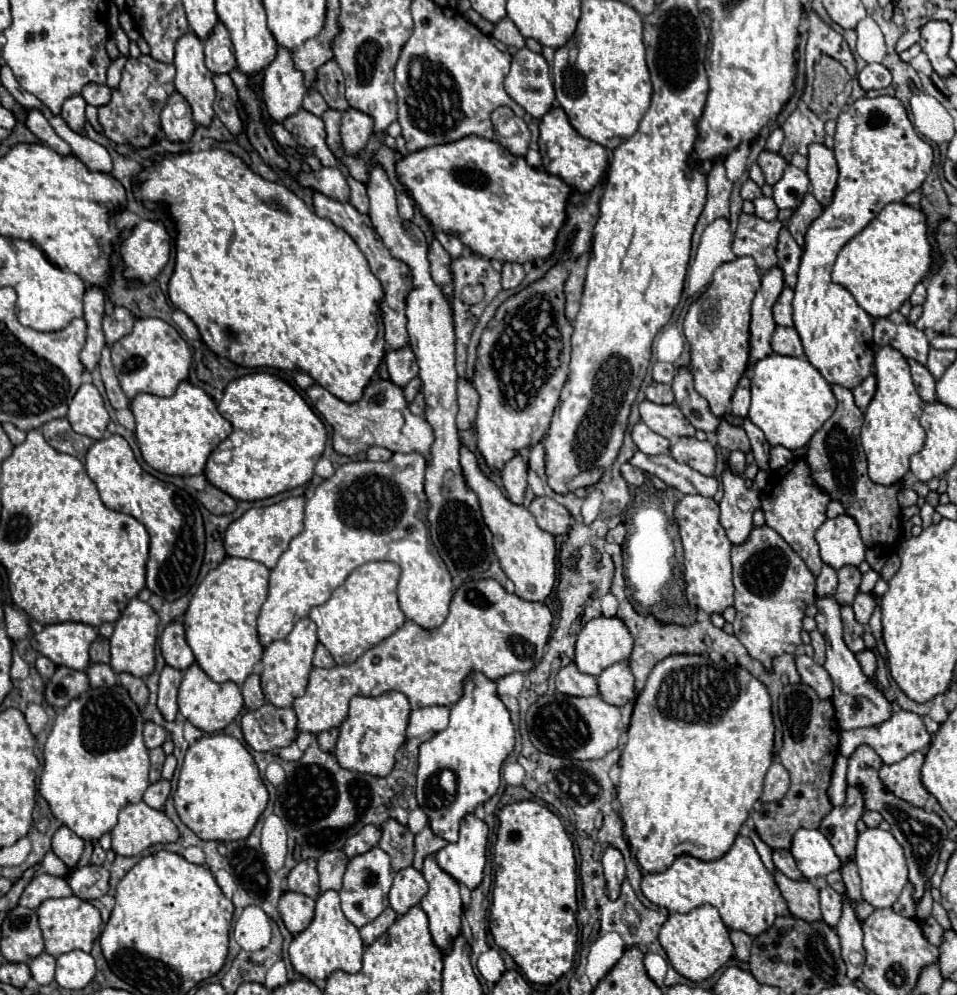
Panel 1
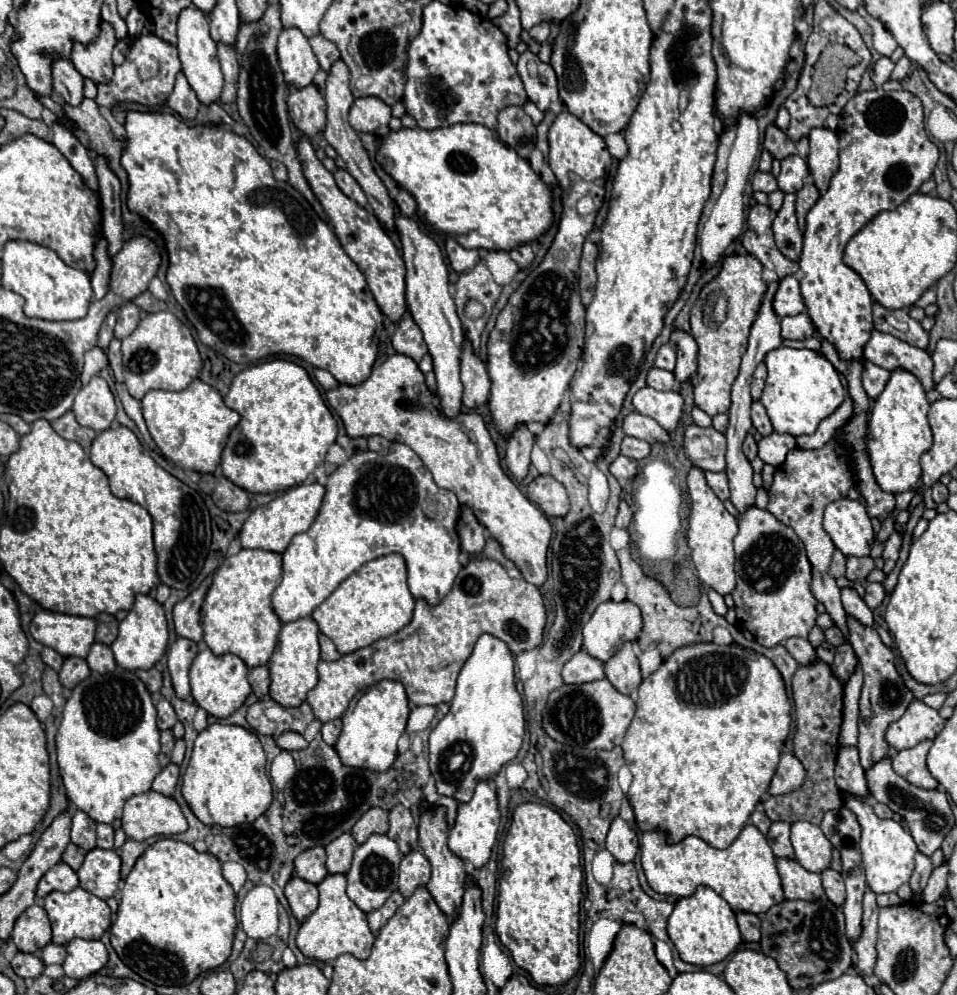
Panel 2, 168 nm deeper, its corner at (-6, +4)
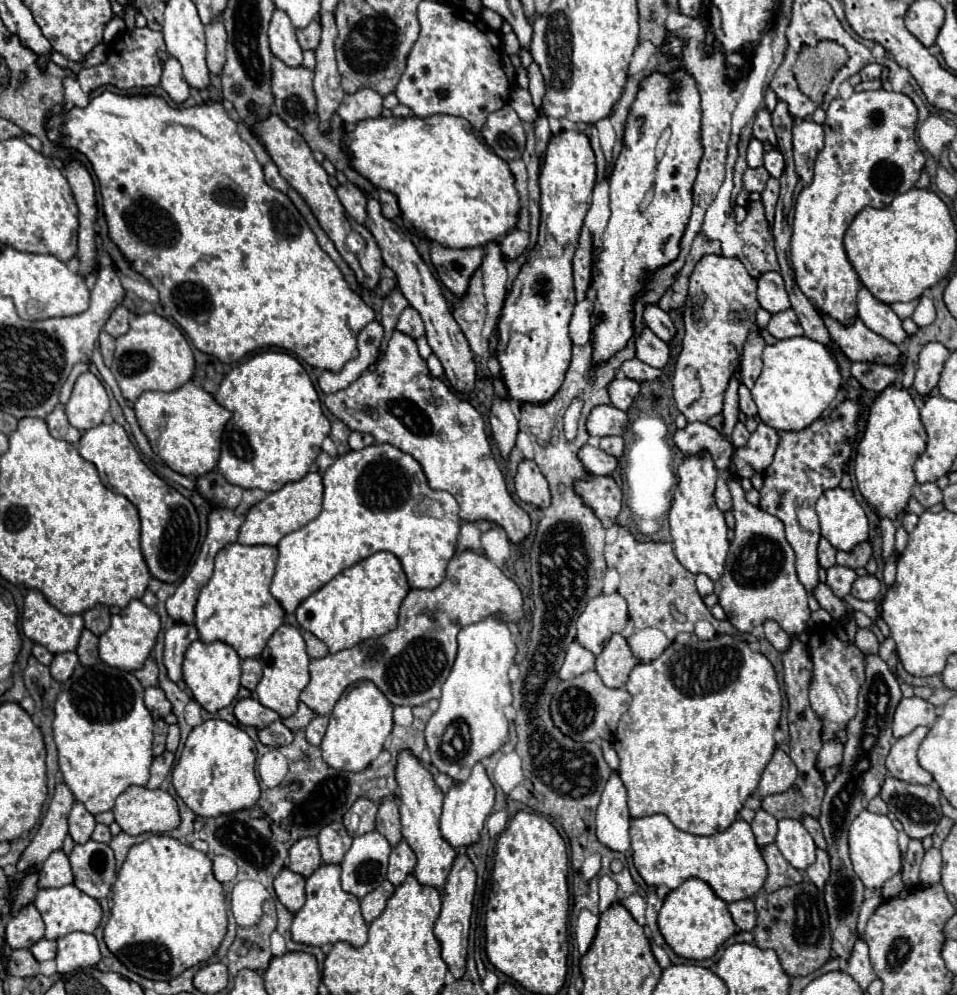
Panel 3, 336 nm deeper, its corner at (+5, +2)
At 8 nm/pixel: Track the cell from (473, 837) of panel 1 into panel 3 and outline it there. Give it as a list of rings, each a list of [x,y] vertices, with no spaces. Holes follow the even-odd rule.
[[[477,763],[469,775],[469,779],[461,785],[455,785],[449,789],[443,801],[443,813],[441,813],[441,835],[451,847],[469,847],[481,841],[481,829],[485,825],[485,819],[491,815],[495,803],[495,789],[483,769],[481,763]]]

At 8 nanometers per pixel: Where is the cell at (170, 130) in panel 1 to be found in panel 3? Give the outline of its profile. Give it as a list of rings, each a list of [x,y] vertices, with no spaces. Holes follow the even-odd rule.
[[[169,57],[163,65],[163,77],[161,77],[161,87],[167,91],[167,95],[175,101],[175,103],[183,103],[189,97],[189,85],[183,79],[181,73],[181,65],[177,63],[177,59]]]

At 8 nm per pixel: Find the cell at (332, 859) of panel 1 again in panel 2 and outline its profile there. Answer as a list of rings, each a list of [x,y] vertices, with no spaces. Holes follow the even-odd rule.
[[[342,833],[334,841],[330,841],[326,845],[326,853],[328,853],[326,867],[328,867],[328,871],[330,873],[348,873],[348,869],[352,865],[352,853],[356,847],[358,847],[358,843],[352,837],[352,833]]]

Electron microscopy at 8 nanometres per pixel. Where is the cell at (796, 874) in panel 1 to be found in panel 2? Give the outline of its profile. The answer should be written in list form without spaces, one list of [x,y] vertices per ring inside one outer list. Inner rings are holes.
[[[774,821],[768,831],[768,845],[772,847],[776,857],[794,857],[794,849],[790,843],[790,823],[786,821]]]

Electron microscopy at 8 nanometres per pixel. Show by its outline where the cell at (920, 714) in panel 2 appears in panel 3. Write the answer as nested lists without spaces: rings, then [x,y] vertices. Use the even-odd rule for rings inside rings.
[[[911,697],[911,699],[901,699],[901,703],[897,705],[895,711],[895,719],[893,719],[893,737],[905,737],[909,735],[913,729],[925,725],[925,727],[933,727],[937,715],[935,715],[935,707],[919,697]]]

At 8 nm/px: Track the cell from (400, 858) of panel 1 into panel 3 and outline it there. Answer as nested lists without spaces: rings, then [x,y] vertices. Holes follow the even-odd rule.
[[[383,801],[377,813],[377,831],[395,847],[401,837],[401,823],[399,823],[399,807],[395,801]]]

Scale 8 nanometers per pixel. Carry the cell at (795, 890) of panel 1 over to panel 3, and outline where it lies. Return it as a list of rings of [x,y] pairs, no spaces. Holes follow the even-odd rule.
[[[775,845],[763,847],[761,853],[763,853],[763,859],[769,867],[769,875],[767,875],[767,881],[765,881],[767,893],[773,893],[777,889],[791,887],[791,885],[797,885],[797,883],[803,881],[801,873],[791,863],[785,861],[785,857],[781,855],[781,851]]]

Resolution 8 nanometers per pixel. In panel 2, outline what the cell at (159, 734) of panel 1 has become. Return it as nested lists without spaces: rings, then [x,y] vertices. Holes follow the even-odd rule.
[[[162,697],[158,703],[156,703],[156,709],[158,709],[158,727],[164,731],[164,729],[172,729],[174,723],[178,721],[176,713],[174,713],[174,707]]]

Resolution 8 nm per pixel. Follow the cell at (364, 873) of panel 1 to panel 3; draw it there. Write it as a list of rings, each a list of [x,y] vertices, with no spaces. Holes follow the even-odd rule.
[[[369,831],[353,839],[353,845],[341,861],[341,887],[345,893],[363,899],[387,879],[387,859],[391,845],[387,839]]]

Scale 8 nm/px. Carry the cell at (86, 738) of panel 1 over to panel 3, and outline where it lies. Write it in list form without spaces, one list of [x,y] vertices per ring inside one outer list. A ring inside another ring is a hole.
[[[99,663],[97,667],[79,665],[55,701],[53,737],[57,745],[57,761],[63,773],[63,783],[71,789],[75,801],[83,803],[91,815],[111,811],[115,799],[131,785],[145,785],[149,781],[149,767],[153,763],[153,719],[143,705],[143,687],[129,671],[121,671]]]

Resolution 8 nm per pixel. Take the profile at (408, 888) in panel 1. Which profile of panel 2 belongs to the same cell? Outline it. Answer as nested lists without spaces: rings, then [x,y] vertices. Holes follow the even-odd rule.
[[[412,851],[402,857],[398,891],[404,897],[410,897],[414,893],[414,889],[420,885],[426,885],[428,879],[430,879],[430,863],[420,851]]]

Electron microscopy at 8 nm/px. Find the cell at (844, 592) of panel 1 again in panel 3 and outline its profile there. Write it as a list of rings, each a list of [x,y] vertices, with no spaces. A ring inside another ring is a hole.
[[[865,541],[865,543],[857,545],[851,553],[837,551],[837,565],[859,569],[859,567],[865,567],[865,563],[869,561],[869,557],[871,557],[871,543]]]

